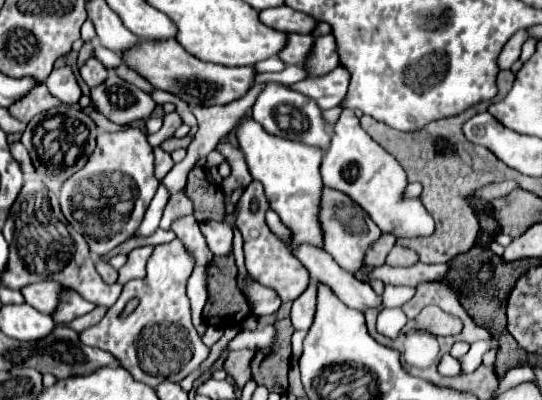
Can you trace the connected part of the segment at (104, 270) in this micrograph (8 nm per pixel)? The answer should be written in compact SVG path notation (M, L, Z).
M98 261L98 263L96 263L96 271L98 271L98 275L100 275L106 283L116 283L118 273L116 273L116 269L112 269L108 263Z

